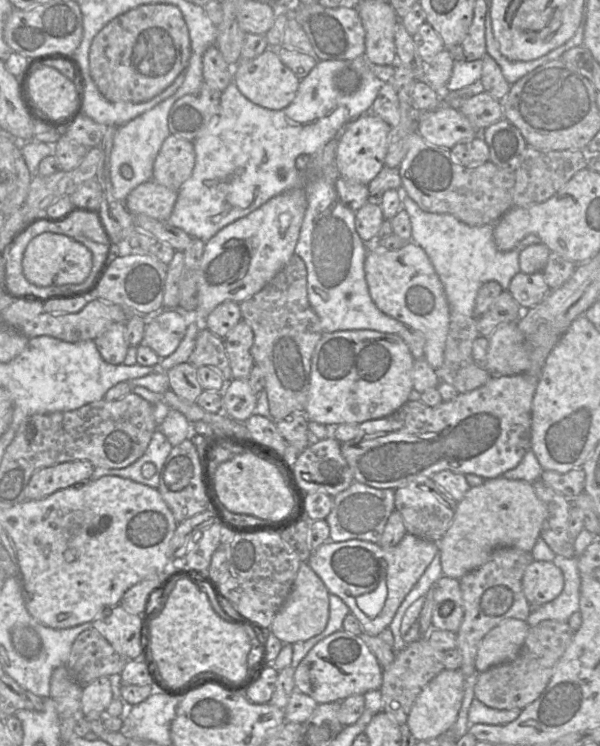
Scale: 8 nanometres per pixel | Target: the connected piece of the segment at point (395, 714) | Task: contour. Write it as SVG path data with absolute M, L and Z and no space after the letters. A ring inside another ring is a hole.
M420 637L406 644L401 651L395 652L393 662L383 669L383 680L379 689L382 696L382 709L399 725L406 723L411 708L422 689L444 669L444 652L435 649L426 637Z

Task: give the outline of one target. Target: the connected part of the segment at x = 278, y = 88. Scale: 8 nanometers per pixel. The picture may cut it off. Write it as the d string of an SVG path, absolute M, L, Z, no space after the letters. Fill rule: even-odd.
M268 48L251 60L233 66L233 83L252 103L270 110L281 110L295 98L300 80L278 57L277 49Z

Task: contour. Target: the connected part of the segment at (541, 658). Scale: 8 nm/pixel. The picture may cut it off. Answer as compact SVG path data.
M544 620L534 626L529 626L524 644L513 660L479 673L474 687L475 698L494 709L525 708L546 689L559 659L572 640L574 632L568 623L556 620Z

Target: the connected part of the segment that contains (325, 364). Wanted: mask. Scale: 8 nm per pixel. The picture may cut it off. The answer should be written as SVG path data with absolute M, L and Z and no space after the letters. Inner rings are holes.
M368 329L324 333L311 358L304 414L309 421L325 426L386 417L409 401L413 363L409 348L398 334Z

